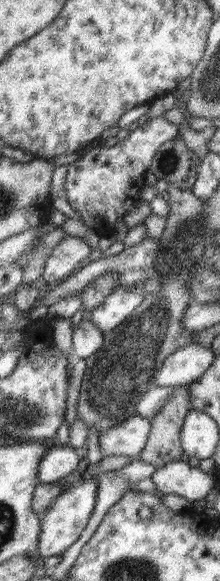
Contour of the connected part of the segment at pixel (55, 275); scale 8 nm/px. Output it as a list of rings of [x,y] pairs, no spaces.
[[[66,235],[48,256],[41,281],[51,285],[64,281],[88,261],[90,252],[82,238]]]

